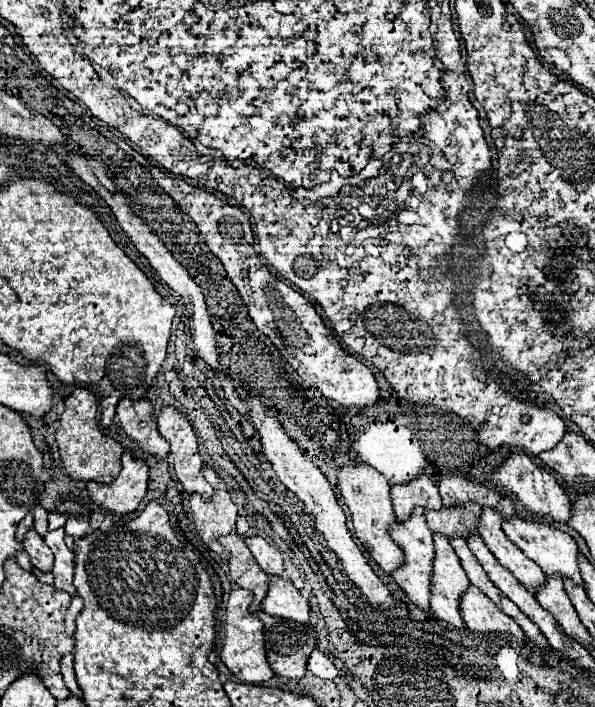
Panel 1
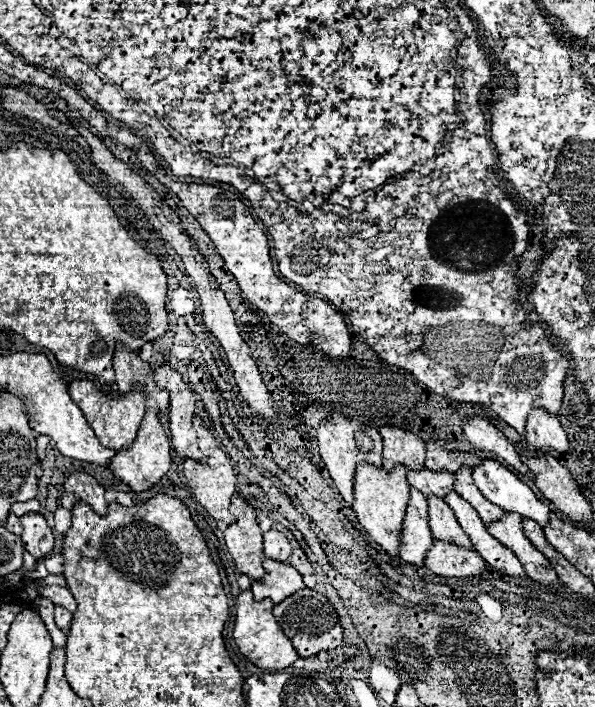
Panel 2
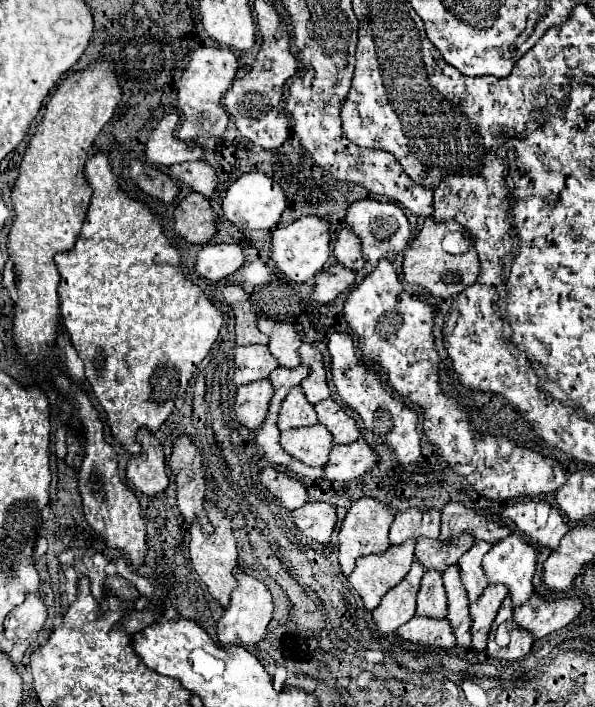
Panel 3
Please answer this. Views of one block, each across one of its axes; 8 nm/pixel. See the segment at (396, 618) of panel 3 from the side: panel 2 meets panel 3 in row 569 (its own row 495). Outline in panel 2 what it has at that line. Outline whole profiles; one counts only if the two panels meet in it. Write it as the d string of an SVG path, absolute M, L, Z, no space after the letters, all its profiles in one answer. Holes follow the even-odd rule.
M410 488L410 502L406 508L406 518L402 526L402 546L400 558L418 568L424 566L424 558L434 544L434 536L428 526L428 502L422 492Z

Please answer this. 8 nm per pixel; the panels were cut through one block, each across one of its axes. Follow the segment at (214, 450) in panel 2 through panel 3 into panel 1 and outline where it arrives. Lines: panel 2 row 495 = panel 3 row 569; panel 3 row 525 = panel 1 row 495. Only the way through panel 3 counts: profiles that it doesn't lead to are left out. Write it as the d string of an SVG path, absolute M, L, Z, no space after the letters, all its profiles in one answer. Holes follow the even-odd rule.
M204 468L204 478L212 484L214 494L212 494L210 502L206 502L198 494L190 496L194 524L196 524L196 530L198 530L198 536L202 538L202 542L216 554L226 556L228 550L214 542L218 542L220 536L228 536L234 532L234 524L238 518L236 506L232 504L226 482L222 478L218 478L218 474L212 468Z

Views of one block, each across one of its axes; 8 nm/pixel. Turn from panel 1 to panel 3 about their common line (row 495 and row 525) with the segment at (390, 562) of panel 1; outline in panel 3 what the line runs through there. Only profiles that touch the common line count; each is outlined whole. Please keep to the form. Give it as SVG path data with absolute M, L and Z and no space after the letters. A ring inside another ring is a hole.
M360 498L346 514L342 526L340 526L340 532L338 532L338 540L340 540L340 546L338 546L338 562L340 562L340 568L342 568L342 574L344 576L350 576L352 568L354 568L354 562L360 558L360 556L368 556L368 554L384 554L388 550L388 528L394 520L394 514L388 506L380 504L378 500L374 498Z

